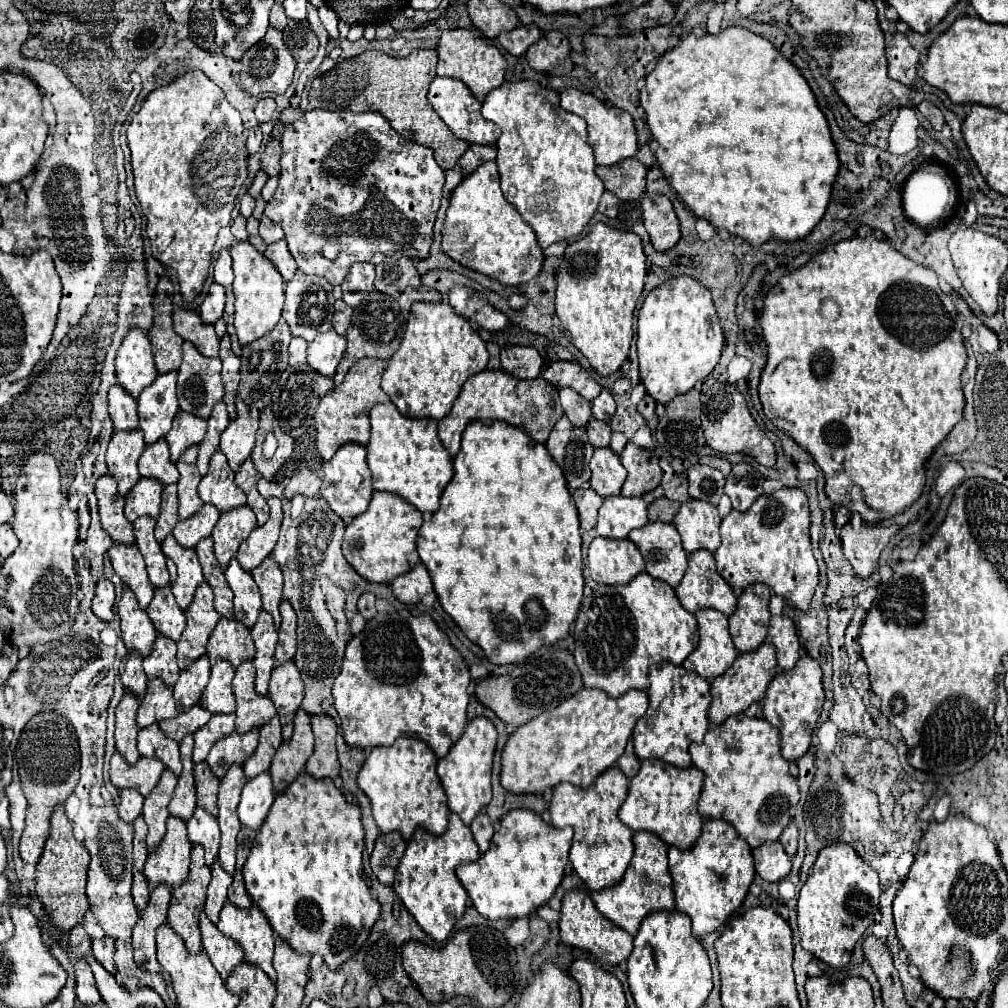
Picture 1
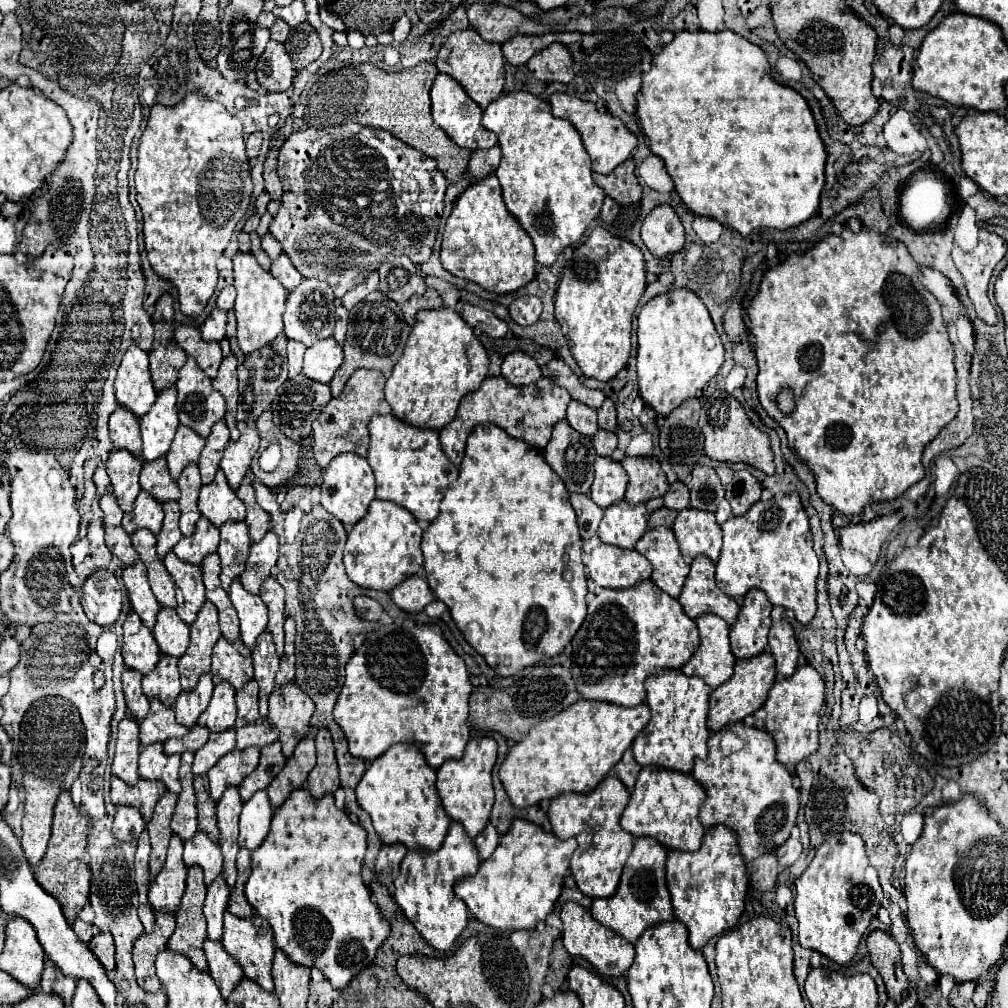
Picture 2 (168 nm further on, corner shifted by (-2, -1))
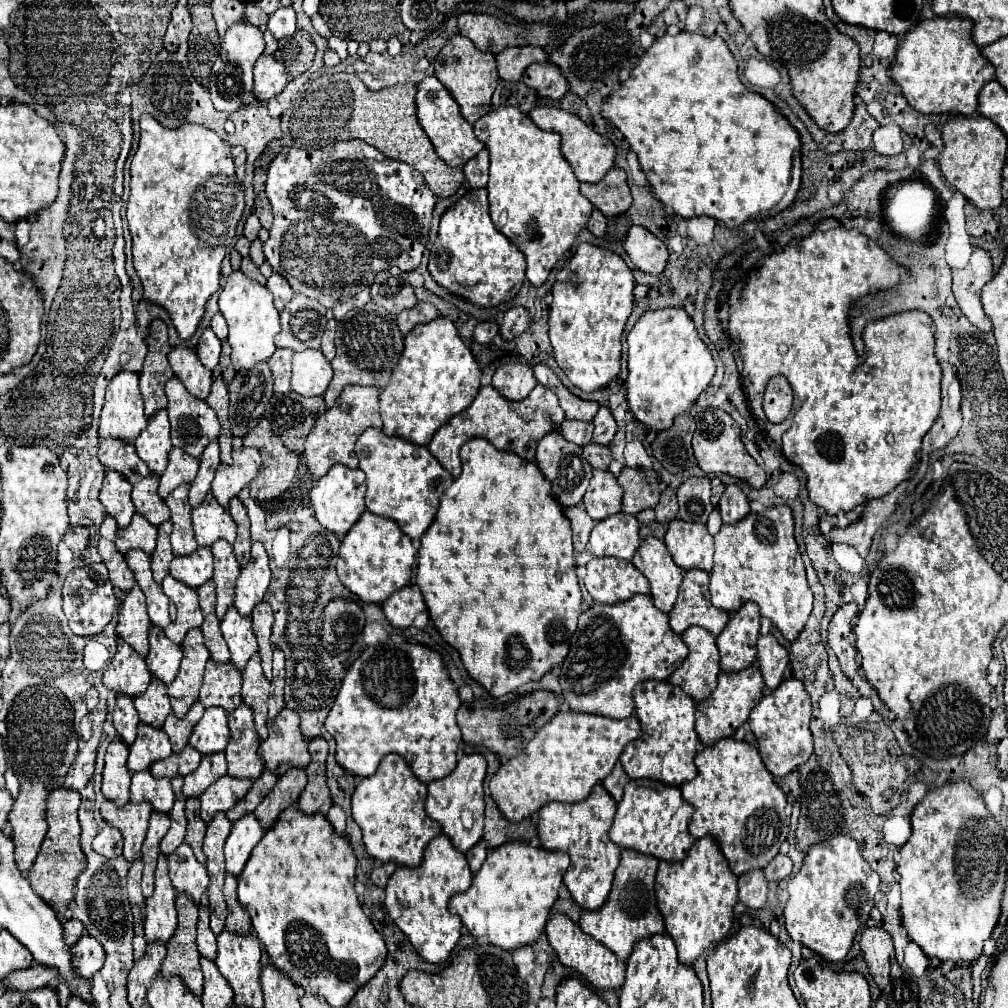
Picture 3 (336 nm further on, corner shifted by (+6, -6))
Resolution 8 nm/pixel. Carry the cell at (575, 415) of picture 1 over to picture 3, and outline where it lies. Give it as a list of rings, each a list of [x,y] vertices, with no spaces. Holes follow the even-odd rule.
[[[564,420],[560,426],[562,436],[578,446],[586,446],[588,442],[592,442],[592,430],[594,430],[594,424],[582,422],[582,420]]]

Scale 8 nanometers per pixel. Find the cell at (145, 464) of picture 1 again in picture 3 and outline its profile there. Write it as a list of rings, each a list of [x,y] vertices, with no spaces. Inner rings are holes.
[[[152,472],[146,478],[142,478],[140,482],[136,482],[134,490],[132,490],[132,502],[134,502],[136,510],[154,526],[160,526],[160,522],[170,518],[170,510],[168,510],[166,502],[156,492],[158,480],[160,480],[160,476],[156,476]]]

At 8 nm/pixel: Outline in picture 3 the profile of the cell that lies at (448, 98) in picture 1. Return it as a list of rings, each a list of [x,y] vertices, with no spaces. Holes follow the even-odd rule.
[[[426,76],[420,84],[418,84],[418,94],[416,94],[416,106],[418,106],[418,120],[420,126],[424,128],[424,132],[428,134],[428,138],[432,140],[436,154],[450,166],[464,166],[470,158],[474,158],[482,148],[484,142],[480,142],[474,136],[474,128],[472,124],[468,124],[464,120],[464,116],[460,114],[460,108],[456,104],[456,100],[452,98],[452,94],[440,84],[440,80],[436,76]]]

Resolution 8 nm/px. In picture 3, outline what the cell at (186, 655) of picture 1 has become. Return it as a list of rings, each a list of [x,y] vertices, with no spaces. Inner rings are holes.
[[[192,628],[186,634],[186,638],[182,642],[182,652],[184,652],[184,658],[182,658],[180,670],[174,678],[174,682],[168,686],[172,712],[176,716],[186,716],[188,708],[196,702],[196,696],[200,692],[204,666],[210,658],[208,648],[204,646],[202,628]]]

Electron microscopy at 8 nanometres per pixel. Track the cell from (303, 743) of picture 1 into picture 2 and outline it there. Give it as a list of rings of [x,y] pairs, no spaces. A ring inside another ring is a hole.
[[[310,733],[310,737],[298,743],[294,755],[286,761],[284,769],[266,789],[272,809],[278,809],[294,789],[304,787],[306,777],[314,765],[316,765],[316,749],[314,749],[314,735]]]

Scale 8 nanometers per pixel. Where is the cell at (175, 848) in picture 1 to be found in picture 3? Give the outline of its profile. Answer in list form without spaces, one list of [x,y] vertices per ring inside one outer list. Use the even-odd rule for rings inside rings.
[[[160,854],[156,868],[156,888],[150,898],[146,898],[146,920],[144,932],[148,942],[168,942],[176,930],[176,908],[174,908],[176,890],[170,884],[168,860],[166,854]]]

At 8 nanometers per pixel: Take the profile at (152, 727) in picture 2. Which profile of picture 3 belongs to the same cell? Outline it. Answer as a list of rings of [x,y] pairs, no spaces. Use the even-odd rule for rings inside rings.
[[[150,724],[138,726],[138,738],[130,746],[128,768],[130,772],[138,772],[140,768],[150,768],[152,762],[170,756],[170,740],[162,728],[154,728]]]

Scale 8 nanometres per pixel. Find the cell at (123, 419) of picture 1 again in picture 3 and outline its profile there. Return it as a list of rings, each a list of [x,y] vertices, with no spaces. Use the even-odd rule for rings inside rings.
[[[102,438],[98,458],[106,470],[120,472],[132,484],[150,472],[148,466],[138,458],[134,446],[120,438]]]

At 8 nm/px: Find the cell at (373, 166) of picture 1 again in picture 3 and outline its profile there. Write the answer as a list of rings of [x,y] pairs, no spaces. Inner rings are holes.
[[[340,140],[320,148],[292,146],[280,152],[268,168],[266,196],[272,204],[274,224],[270,238],[264,242],[264,256],[272,270],[290,282],[294,292],[320,300],[324,308],[354,298],[384,268],[398,266],[404,272],[418,268],[428,242],[436,196],[426,186],[424,176],[410,164],[388,160],[380,150],[364,150],[364,146],[364,140]],[[298,190],[310,190],[316,196],[294,196]]]

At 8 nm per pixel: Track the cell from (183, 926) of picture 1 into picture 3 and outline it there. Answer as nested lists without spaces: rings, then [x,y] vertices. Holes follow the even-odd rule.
[[[178,892],[176,896],[176,912],[178,912],[178,928],[168,942],[168,954],[162,962],[160,974],[174,976],[178,974],[184,984],[196,994],[202,994],[202,972],[200,972],[200,952],[196,948],[196,922],[198,922],[198,906],[192,896],[186,892]]]

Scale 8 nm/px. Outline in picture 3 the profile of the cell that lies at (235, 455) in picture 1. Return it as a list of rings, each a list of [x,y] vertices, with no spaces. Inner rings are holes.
[[[238,448],[232,450],[232,464],[220,464],[212,482],[214,498],[228,508],[230,498],[238,496],[238,492],[250,484],[256,472],[262,466],[262,456],[256,448]]]

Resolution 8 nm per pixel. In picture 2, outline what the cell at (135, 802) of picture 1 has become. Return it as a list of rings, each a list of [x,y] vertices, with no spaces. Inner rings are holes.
[[[118,807],[116,809],[116,817],[112,823],[112,833],[116,835],[116,839],[136,841],[144,829],[146,829],[146,825],[144,825],[140,811],[136,811],[134,807]]]

